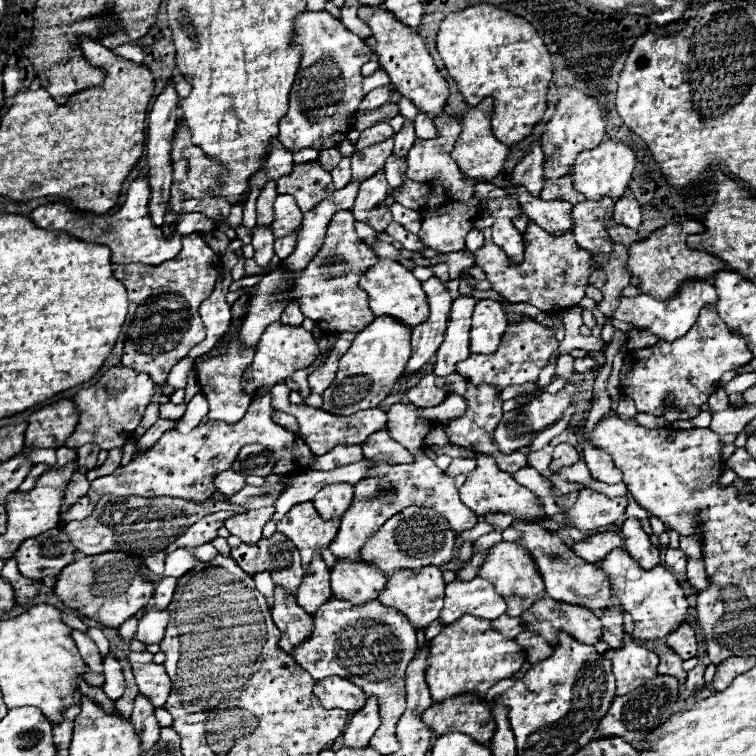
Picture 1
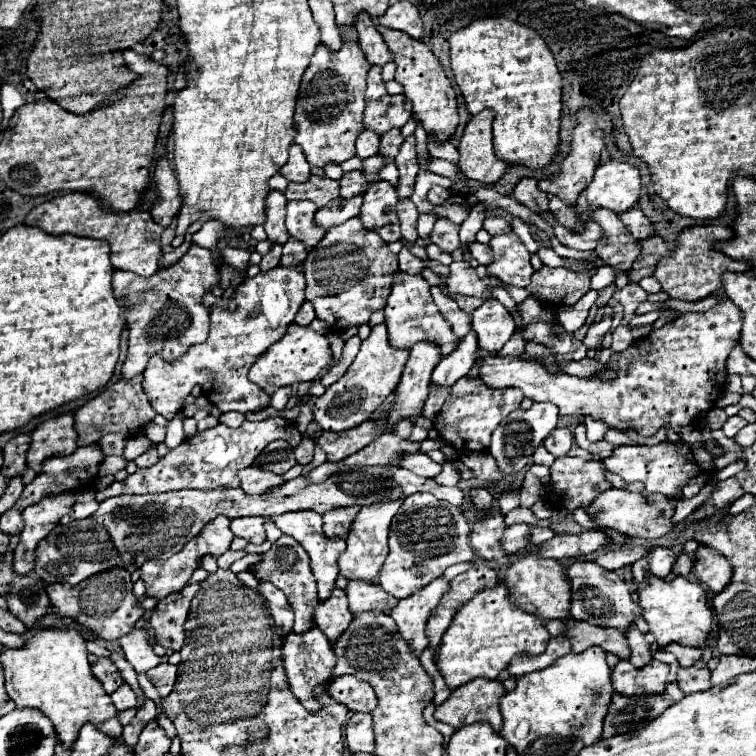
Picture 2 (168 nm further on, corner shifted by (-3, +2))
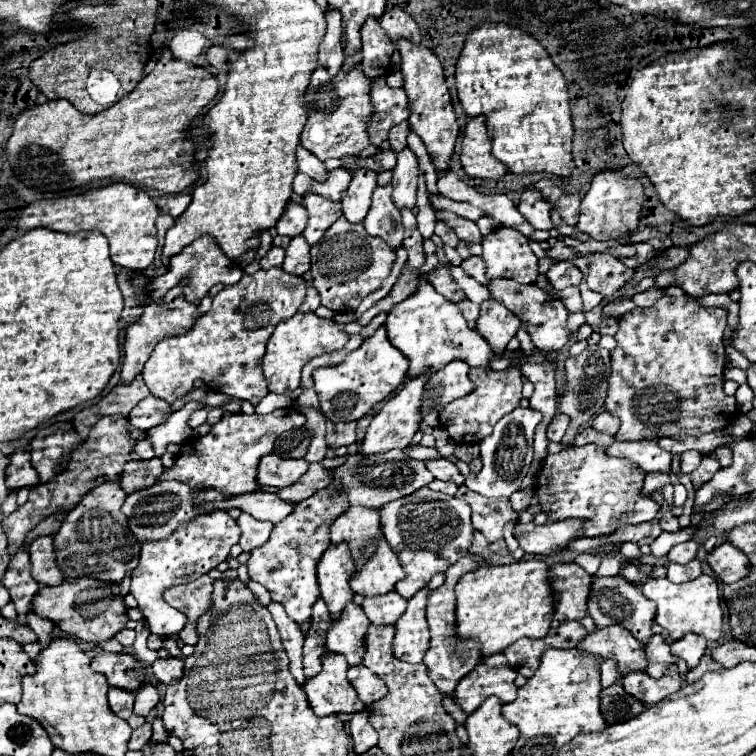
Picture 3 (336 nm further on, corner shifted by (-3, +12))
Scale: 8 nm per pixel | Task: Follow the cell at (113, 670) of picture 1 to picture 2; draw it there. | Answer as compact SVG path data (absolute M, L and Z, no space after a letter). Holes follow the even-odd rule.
M126 682L120 686L120 690L114 690L110 696L112 696L112 702L114 702L114 706L118 710L126 710L126 708L136 708L138 706L138 698L136 698L134 690Z

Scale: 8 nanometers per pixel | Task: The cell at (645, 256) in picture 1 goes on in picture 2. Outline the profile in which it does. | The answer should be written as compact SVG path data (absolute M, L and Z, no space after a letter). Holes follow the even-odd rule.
M690 226L690 228L684 228L678 234L678 244L670 252L670 256L662 256L654 268L654 278L662 284L662 292L666 292L668 298L678 298L678 300L688 300L688 302L702 300L710 294L716 294L722 288L722 278L720 278L722 272L726 272L726 270L748 270L748 266L744 262L734 262L726 254L714 250L714 242L728 240L728 238L732 238L732 228L728 228L728 226Z

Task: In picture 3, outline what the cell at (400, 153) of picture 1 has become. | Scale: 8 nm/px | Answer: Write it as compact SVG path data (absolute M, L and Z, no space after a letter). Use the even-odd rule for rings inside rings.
M410 148L398 152L398 164L394 168L392 178L392 200L398 208L414 208L416 206L416 190L418 190L418 162Z

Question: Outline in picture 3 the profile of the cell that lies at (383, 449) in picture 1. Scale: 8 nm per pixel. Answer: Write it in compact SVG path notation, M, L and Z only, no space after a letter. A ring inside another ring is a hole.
M440 458L440 460L428 460L426 466L428 466L428 470L434 474L434 478L438 478L438 480L454 482L456 486L462 486L462 484L464 484L464 476L458 472L456 464L452 464L452 462L446 460L446 458Z

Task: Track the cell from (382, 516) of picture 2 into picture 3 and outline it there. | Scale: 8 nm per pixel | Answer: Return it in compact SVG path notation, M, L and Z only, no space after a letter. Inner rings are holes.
M374 540L378 550L376 554L370 558L370 562L366 562L366 566L358 572L354 572L350 586L356 594L360 596L380 596L380 594L388 594L394 590L396 582L402 580L406 576L406 572L402 570L396 554L390 550L390 546L386 544L386 540Z

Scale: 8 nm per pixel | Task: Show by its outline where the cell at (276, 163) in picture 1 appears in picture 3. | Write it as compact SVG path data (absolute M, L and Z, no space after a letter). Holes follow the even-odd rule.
M298 146L296 160L298 160L298 172L304 172L304 174L312 176L314 180L324 180L324 178L328 178L328 170L326 170L324 162L318 160L316 156L312 156L312 152L308 152L306 148Z

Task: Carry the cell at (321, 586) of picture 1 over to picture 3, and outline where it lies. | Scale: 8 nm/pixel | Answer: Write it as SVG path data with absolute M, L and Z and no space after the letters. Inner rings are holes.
M350 602L340 620L334 620L330 630L328 630L328 640L326 640L326 650L332 654L344 654L350 666L362 664L364 658L364 640L366 640L366 630L368 630L370 620L364 616L364 610Z

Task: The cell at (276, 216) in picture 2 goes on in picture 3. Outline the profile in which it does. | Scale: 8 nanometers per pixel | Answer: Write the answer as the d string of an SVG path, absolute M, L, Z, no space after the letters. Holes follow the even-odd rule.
M290 202L284 216L278 220L276 230L278 230L278 234L292 238L292 236L300 236L304 232L306 224L308 224L308 212L304 212L304 206Z

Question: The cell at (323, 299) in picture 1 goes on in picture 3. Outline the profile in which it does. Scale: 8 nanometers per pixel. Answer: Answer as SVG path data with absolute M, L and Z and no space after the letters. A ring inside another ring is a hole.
M338 218L332 228L324 234L322 242L312 246L312 286L320 292L322 306L344 312L354 310L358 304L374 290L380 288L384 278L388 278L396 254L384 244L384 240L370 236L362 224L350 224L348 220Z

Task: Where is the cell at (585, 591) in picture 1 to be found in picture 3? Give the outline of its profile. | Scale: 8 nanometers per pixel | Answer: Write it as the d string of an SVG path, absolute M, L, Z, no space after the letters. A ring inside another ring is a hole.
M618 574L618 576L612 576L612 578L594 578L590 600L588 600L588 614L594 618L594 622L596 622L598 628L620 624L636 640L640 640L642 644L648 644L648 640L652 636L652 624L654 624L654 616L656 616L656 604L652 604L652 600L648 600L640 592L638 586L626 582Z

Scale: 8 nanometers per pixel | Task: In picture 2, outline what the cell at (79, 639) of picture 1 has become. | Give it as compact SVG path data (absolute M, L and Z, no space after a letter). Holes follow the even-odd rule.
M90 654L90 664L92 664L92 674L102 682L108 694L112 694L124 682L118 668L110 662L110 658L98 658Z

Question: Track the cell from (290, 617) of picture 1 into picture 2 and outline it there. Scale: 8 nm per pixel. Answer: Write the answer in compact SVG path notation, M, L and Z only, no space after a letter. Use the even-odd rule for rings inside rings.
M312 626L304 634L296 634L296 632L286 634L282 644L282 666L288 676L290 690L294 692L296 698L300 698L304 708L308 708L310 712L320 710L322 704L314 700L314 686L318 684L326 686L332 678L332 668L336 666L336 656L332 652L332 644L328 642L328 638L324 638L324 634L316 626Z

